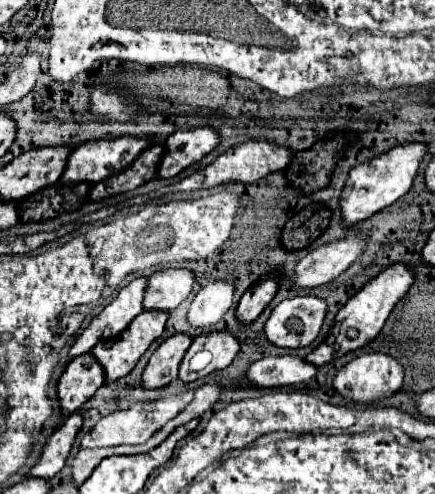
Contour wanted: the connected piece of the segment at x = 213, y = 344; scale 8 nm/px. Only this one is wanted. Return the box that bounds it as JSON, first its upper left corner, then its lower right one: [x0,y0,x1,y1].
[179,330,239,382]

